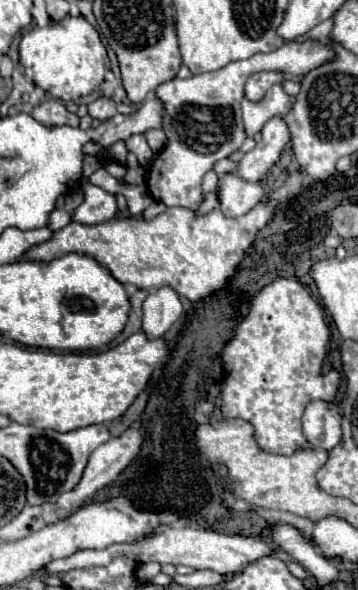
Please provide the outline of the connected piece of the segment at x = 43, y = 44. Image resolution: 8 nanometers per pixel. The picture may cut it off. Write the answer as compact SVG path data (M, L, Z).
M65 16L63 20L45 26L45 28L31 28L23 34L21 44L19 44L19 56L21 56L21 66L25 68L25 74L29 76L31 68L31 80L49 92L51 96L63 100L63 102L73 102L79 100L99 88L105 76L105 60L107 60L107 48L103 46L99 32L83 18L71 18Z

